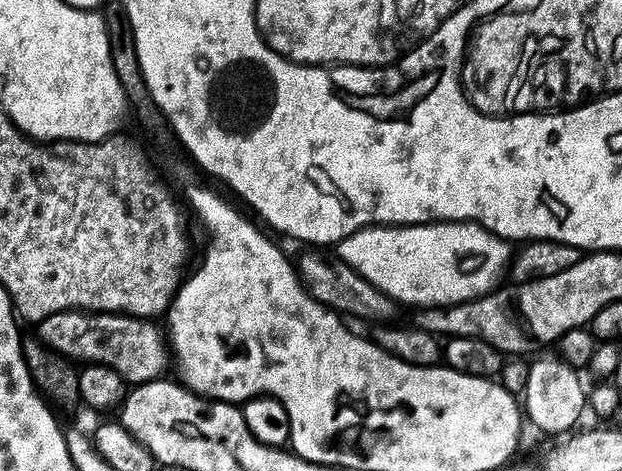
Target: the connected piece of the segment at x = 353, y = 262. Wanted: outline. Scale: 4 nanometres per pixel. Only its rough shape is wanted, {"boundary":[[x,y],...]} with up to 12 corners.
{"boundary":[[475,222],[365,226],[337,257],[395,303],[490,294],[513,246]]}

